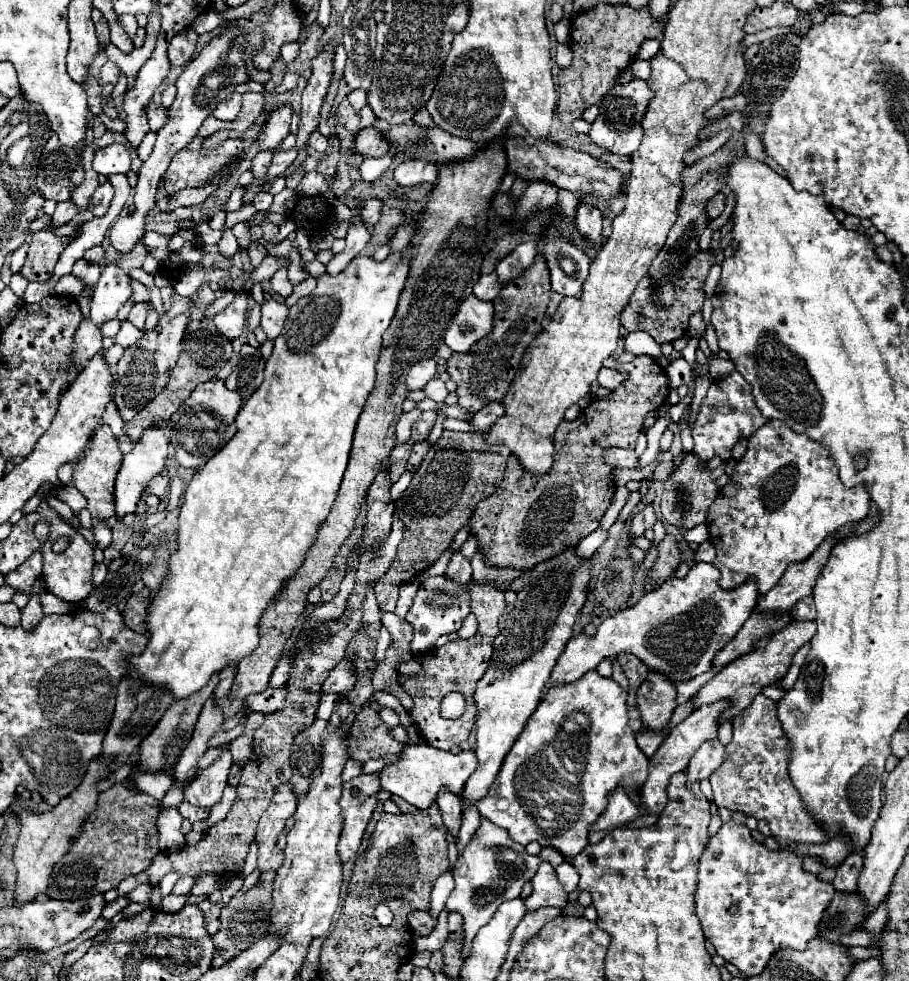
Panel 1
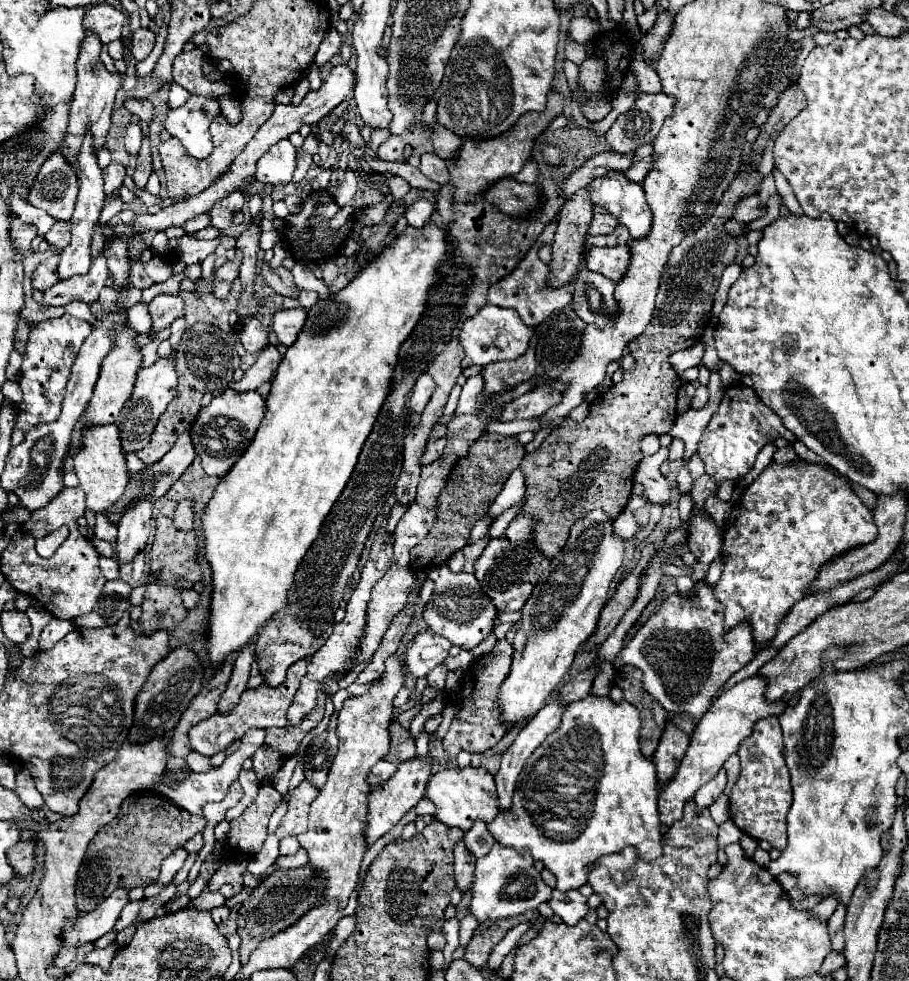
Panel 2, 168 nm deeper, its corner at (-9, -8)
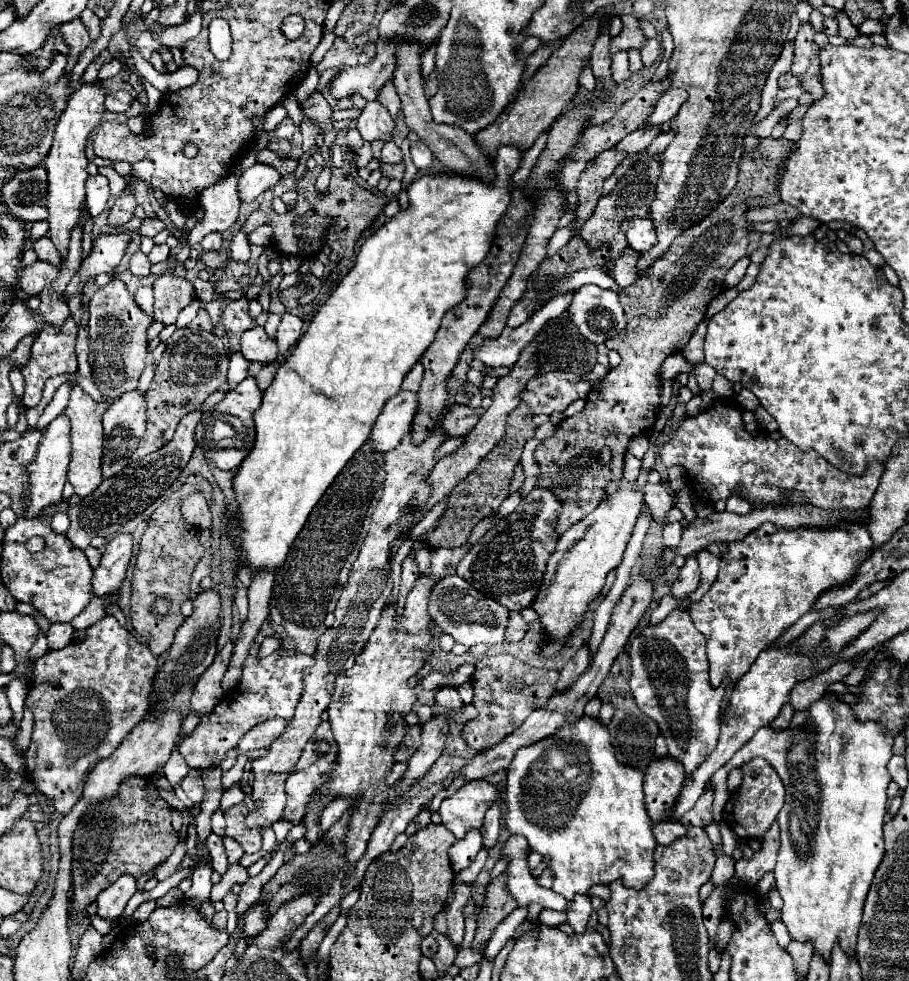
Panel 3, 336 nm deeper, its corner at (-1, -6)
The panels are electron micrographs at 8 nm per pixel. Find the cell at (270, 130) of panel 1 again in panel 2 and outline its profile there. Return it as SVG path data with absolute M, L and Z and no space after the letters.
M289 139L275 143L259 161L255 179L263 185L289 185L295 171L295 147Z

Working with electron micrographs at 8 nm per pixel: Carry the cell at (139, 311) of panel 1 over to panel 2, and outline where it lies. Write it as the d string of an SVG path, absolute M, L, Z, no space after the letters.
M157 295L151 303L149 303L149 313L153 317L153 329L161 331L165 327L169 327L175 319L183 317L185 309L185 303L179 295Z

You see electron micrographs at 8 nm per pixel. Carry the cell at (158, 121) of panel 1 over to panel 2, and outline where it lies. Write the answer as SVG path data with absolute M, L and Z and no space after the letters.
M125 97L123 107L127 107L133 115L137 115L141 121L147 121L147 123L151 123L153 117L155 117L155 107L153 107L149 101L145 101L145 99Z

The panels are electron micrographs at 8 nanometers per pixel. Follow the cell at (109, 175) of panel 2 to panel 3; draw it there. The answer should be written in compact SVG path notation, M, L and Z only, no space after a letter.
M97 173L87 179L87 211L91 217L97 217L101 211L107 209L109 201L109 181L105 175Z

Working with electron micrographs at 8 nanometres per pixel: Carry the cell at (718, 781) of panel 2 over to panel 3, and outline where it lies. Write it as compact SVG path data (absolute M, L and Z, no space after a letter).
M705 789L705 793L701 793L701 797L697 799L695 807L689 809L679 821L683 825L699 825L705 827L709 825L711 819L711 803L713 803L713 789Z

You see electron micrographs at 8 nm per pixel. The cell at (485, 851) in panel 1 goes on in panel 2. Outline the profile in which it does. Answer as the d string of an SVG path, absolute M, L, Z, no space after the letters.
M493 845L485 857L477 859L475 883L471 891L471 913L479 921L517 917L527 909L537 909L541 903L547 903L549 899L551 899L551 887L547 887L541 875L535 871L533 857L529 855L529 851L521 853L511 847Z

